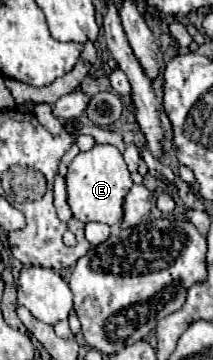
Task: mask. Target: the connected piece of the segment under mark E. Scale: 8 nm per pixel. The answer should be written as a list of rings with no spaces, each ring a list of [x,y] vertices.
[[[96,144],[92,150],[80,152],[68,166],[66,176],[68,206],[72,208],[74,218],[84,224],[88,222],[102,222],[108,226],[120,224],[124,218],[124,198],[132,184],[134,182],[118,148],[110,144]]]

